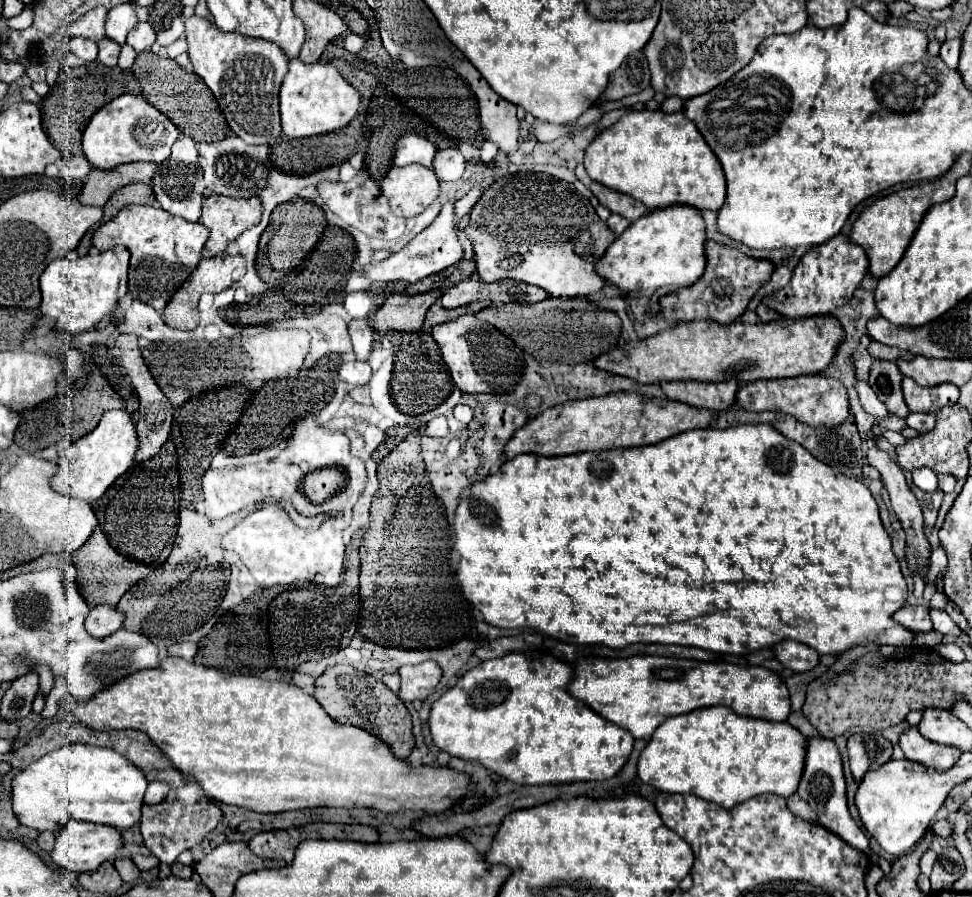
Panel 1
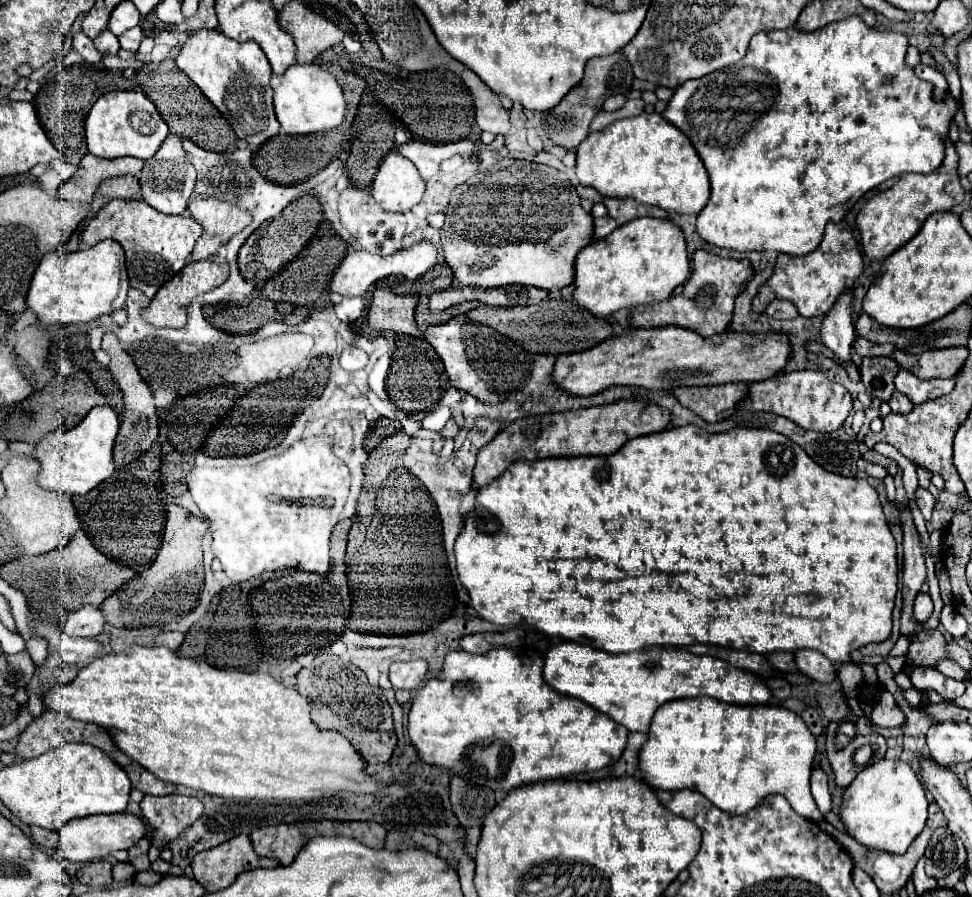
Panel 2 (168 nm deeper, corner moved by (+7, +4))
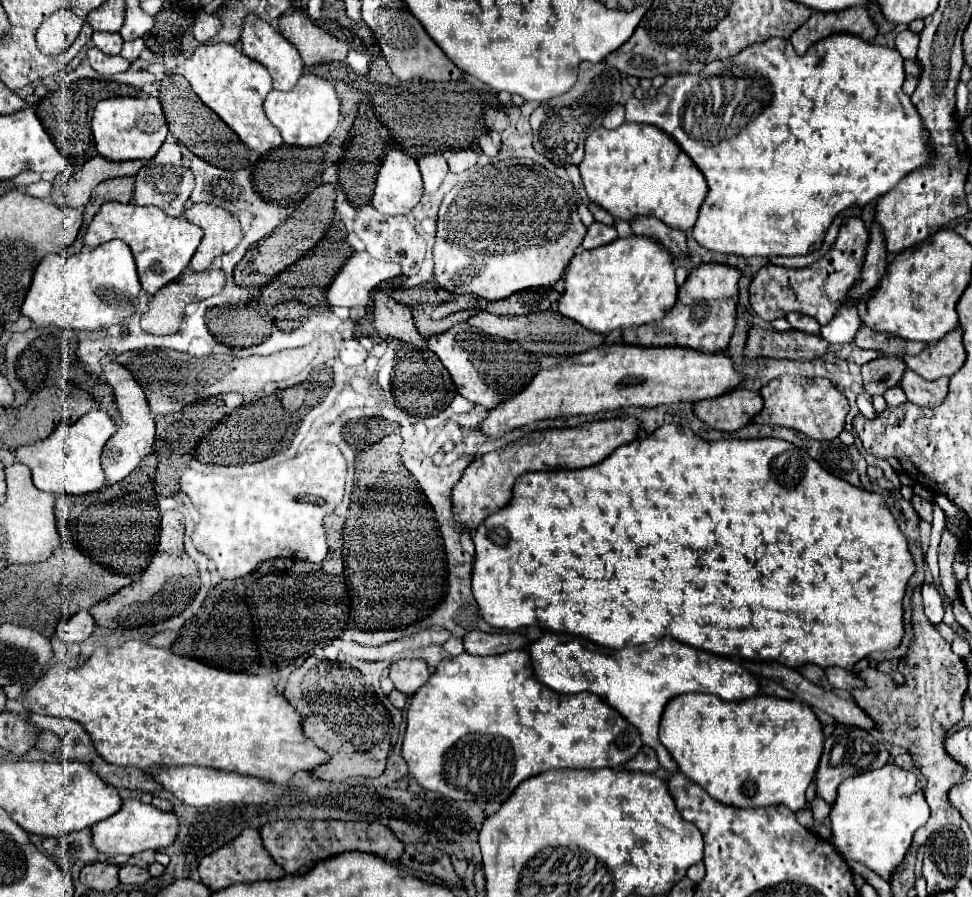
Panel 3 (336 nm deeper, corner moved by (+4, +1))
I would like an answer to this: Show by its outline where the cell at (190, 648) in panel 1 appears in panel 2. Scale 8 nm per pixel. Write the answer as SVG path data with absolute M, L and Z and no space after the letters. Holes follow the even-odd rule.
M162 633L156 637L156 645L166 645L168 649L176 651L184 641L184 635L182 633Z

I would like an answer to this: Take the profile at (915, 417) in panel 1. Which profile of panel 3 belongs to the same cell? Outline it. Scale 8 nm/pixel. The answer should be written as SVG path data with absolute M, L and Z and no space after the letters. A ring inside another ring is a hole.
M895 386L893 390L887 390L887 392L885 392L885 400L887 400L887 404L889 404L891 408L901 406L901 404L907 402L907 398L905 398L905 394L903 394L903 390L901 390L899 386Z

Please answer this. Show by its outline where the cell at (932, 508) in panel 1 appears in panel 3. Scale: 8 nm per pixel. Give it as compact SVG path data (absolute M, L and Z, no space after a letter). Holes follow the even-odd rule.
M913 496L911 504L917 510L917 514L921 516L921 520L925 520L925 522L931 522L933 520L933 506L931 506L929 500L923 500L921 496Z

